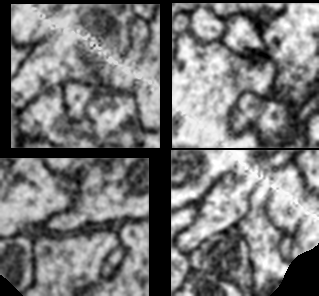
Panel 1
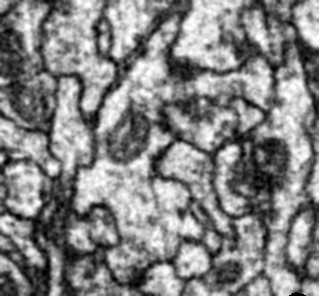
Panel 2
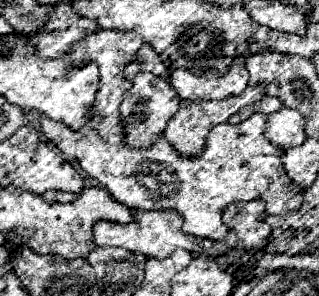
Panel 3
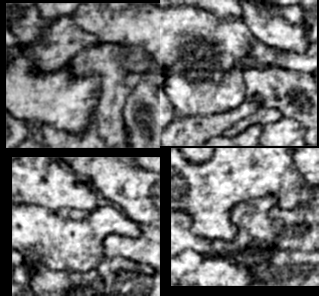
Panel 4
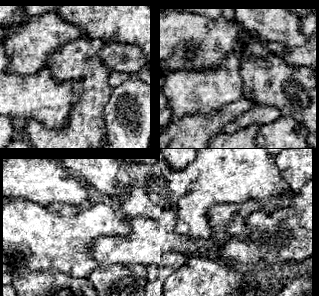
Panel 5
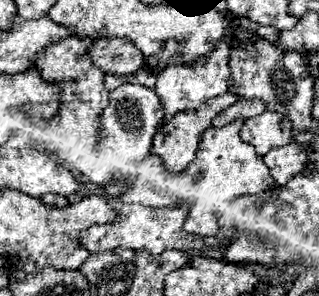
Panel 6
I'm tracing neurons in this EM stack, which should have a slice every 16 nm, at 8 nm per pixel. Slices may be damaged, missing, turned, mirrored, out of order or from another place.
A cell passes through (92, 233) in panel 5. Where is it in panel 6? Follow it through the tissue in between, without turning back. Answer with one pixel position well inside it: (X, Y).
(25, 235)

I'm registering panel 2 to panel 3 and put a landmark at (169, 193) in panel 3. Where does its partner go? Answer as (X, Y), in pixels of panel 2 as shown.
(113, 150)

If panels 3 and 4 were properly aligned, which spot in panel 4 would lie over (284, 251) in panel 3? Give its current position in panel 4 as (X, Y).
(298, 246)

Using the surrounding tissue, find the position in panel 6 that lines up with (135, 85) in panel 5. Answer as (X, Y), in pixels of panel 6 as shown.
(134, 88)

